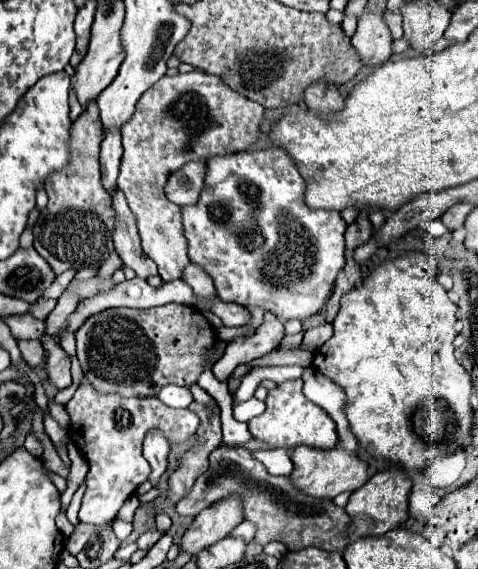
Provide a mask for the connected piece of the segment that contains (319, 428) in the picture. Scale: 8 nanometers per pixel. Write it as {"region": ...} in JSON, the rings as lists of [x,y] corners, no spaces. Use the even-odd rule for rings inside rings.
{"region":[[[292,379],[278,383],[276,389],[268,391],[266,399],[266,411],[254,419],[248,421],[252,439],[266,443],[272,449],[284,447],[294,449],[298,445],[308,445],[314,449],[332,449],[338,443],[336,423],[334,419],[316,403],[308,401],[302,393],[302,379]]]}

